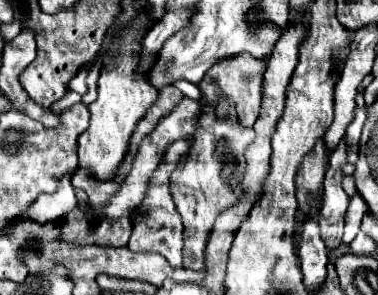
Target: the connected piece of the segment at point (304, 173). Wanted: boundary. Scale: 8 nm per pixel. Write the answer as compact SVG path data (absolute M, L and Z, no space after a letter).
M315 142L313 154L307 154L307 158L303 158L303 168L299 166L299 176L295 176L297 200L299 200L299 208L303 212L309 212L309 214L317 212L315 208L309 206L309 200L307 200L305 194L321 190L325 166L327 166L327 154L325 154L325 148L323 148L323 142Z

